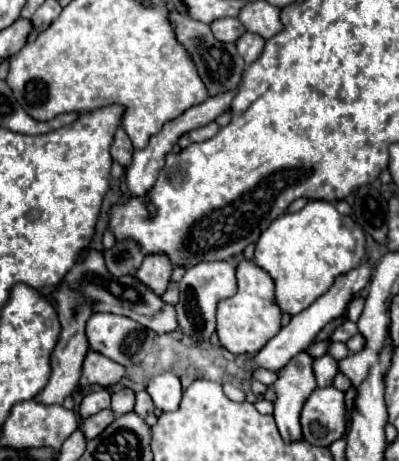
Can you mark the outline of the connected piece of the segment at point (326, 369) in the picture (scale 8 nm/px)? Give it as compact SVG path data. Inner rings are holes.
M326 352L322 358L316 358L314 364L312 364L312 370L314 370L314 378L318 382L320 388L324 386L330 386L336 372L338 372L338 362Z

